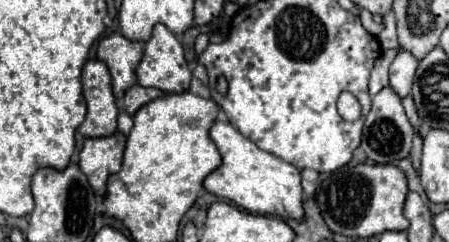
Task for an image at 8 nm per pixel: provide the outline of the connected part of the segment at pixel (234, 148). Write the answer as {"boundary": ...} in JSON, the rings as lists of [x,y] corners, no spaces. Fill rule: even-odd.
{"boundary":[[[215,122],[209,136],[215,142],[223,162],[217,170],[213,170],[203,180],[203,188],[207,192],[221,196],[221,198],[229,198],[233,204],[253,214],[271,214],[279,218],[301,218],[303,216],[303,208],[301,208],[303,190],[301,190],[299,168],[257,148],[255,142],[245,138],[229,122]]]}

